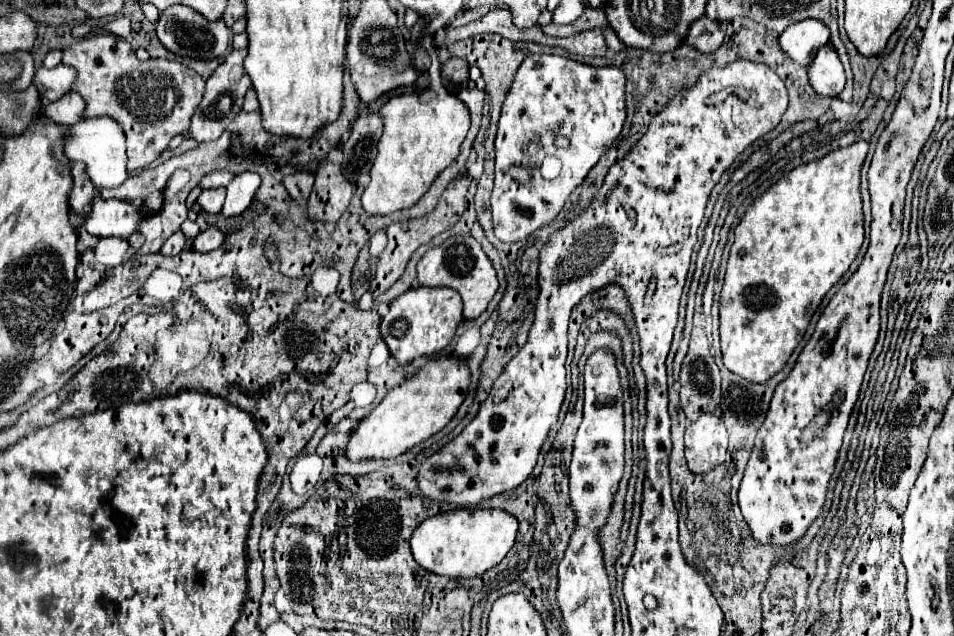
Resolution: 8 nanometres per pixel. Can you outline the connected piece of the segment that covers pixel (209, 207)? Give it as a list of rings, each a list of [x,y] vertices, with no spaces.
[[[219,188],[219,190],[203,190],[197,198],[197,204],[209,212],[209,214],[219,214],[221,208],[223,208],[223,198],[225,198],[225,190]]]

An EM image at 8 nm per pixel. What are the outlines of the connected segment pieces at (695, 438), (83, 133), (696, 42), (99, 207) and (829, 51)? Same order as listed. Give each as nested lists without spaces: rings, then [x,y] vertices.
[[[703,414],[685,430],[685,458],[695,474],[705,474],[725,462],[727,430],[715,414]]]
[[[109,116],[81,120],[79,124],[69,128],[67,142],[65,142],[65,154],[69,156],[69,160],[81,162],[85,166],[85,172],[97,190],[117,188],[127,180],[129,172],[127,172],[125,148],[127,148],[125,130],[115,118],[109,118]]]
[[[703,16],[695,24],[691,24],[685,44],[701,54],[713,54],[715,50],[719,50],[723,36],[725,36],[725,28],[719,26],[719,22]]]
[[[93,200],[93,210],[85,218],[85,230],[97,238],[121,238],[129,240],[133,232],[139,232],[145,214],[141,208],[123,200]]]
[[[831,44],[823,46],[809,68],[809,82],[817,94],[837,98],[845,88],[845,70]]]

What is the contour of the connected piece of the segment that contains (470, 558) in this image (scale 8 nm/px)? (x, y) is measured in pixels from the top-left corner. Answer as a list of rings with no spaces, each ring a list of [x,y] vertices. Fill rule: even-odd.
[[[453,510],[427,518],[411,536],[411,552],[419,566],[447,578],[473,578],[497,566],[513,548],[519,522],[505,510]]]

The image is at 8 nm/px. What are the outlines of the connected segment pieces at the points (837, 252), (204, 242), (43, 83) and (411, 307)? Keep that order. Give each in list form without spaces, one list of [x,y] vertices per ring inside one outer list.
[[[859,140],[821,160],[803,164],[759,196],[735,228],[735,242],[721,292],[721,352],[725,366],[749,380],[765,384],[783,370],[789,356],[803,340],[811,316],[825,294],[843,278],[863,244],[863,206],[859,174],[869,152],[869,142]]]
[[[207,228],[205,232],[201,232],[195,240],[193,240],[193,248],[201,254],[213,252],[223,244],[223,234],[217,228]]]
[[[59,64],[57,68],[39,68],[37,74],[33,76],[33,84],[39,90],[41,100],[55,102],[63,98],[67,92],[73,90],[73,84],[77,80],[77,70],[73,70],[67,64]]]
[[[411,288],[389,304],[389,312],[381,320],[381,336],[397,362],[407,364],[419,356],[429,356],[443,350],[463,320],[461,310],[461,298],[451,288]]]

